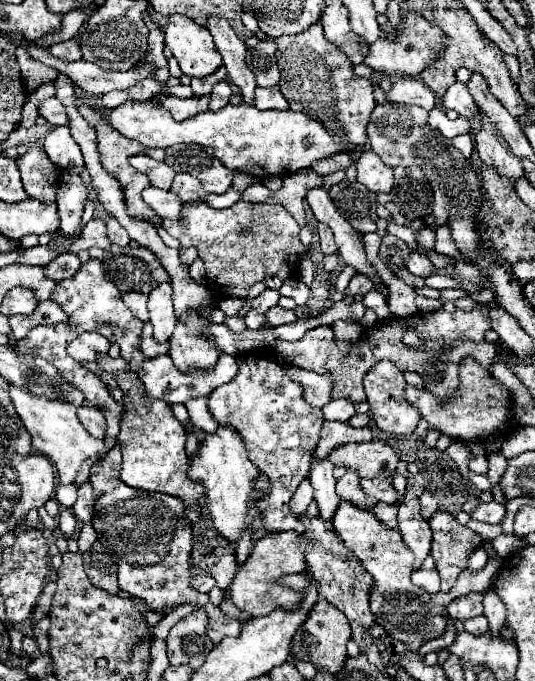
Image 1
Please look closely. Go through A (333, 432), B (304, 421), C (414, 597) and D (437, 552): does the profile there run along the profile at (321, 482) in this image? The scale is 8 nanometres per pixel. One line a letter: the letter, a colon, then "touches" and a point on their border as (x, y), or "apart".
A: touches (319, 457)
B: touches (310, 466)
C: touches (334, 516)
D: apart

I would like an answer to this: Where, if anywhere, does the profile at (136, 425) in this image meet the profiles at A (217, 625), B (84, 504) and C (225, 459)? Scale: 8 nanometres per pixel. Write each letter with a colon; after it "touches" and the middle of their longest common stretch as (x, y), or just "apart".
A: touches (144, 489)
B: apart
C: touches (194, 480)

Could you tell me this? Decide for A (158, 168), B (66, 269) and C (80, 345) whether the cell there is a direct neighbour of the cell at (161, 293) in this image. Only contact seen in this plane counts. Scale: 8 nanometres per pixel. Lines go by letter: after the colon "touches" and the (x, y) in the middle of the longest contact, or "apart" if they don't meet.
A: apart
B: apart
C: apart

